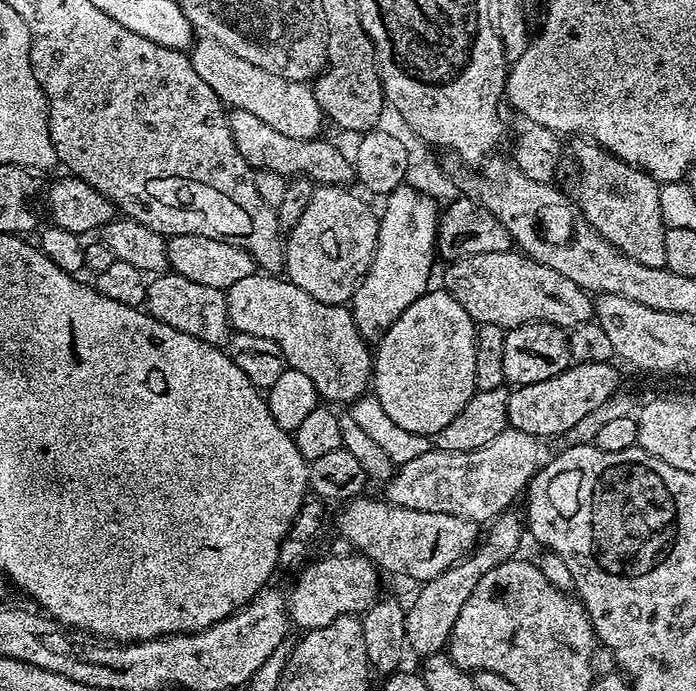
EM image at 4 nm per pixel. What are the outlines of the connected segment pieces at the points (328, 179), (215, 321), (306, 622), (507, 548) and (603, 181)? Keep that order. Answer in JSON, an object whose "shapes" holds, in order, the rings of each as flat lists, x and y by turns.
{"shapes":[[[231,109,227,113,228,124,232,127,234,142,246,158,246,162,253,170,273,172,285,178,306,176,317,186,344,186,354,176,354,164,348,160,325,138,303,140,302,138,286,138,286,134,278,134,266,122,262,122,254,114,246,110]],[[169,271,167,274,160,274,148,280,148,293,143,307,148,315,154,317,158,322,162,322,166,326,174,326,174,330,182,330,182,334,190,334,207,344,224,346,230,339,225,293,214,286,202,286,202,282,190,282,190,278,182,278,176,272]],[[359,554,351,556,325,555,324,560,308,564,296,576,292,592,287,593,288,615,291,623,300,630,311,630,330,626,340,616,363,614,371,604,376,603,377,565]],[[515,511,501,512,495,520,487,525,488,533,483,533,482,539,472,549,469,556,464,557,459,563,450,566,438,578,423,581,419,585,420,593,412,600,412,605,407,605,404,614,405,641,409,649,412,648,420,655,427,658,445,651,448,639,452,636,454,622,458,622,458,614,462,606,466,606,466,598,474,594,474,586,482,582,484,575,507,560,513,559,520,548,520,539,525,539,526,524,523,519,515,516]],[[587,138,577,139,573,144,576,145,570,148,570,156,572,152,576,159,574,199,586,222,590,222,590,226,594,226,594,230,626,258,642,266,663,268,666,262,666,242,662,210,658,210,658,181,641,168,622,162]]]}

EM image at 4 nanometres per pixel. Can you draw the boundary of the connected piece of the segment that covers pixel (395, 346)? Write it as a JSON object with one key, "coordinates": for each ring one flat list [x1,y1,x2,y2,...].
{"coordinates":[[429,290,425,292,423,296,418,297,418,299,395,320,390,326,390,330,380,339,378,347,374,352,374,395,382,402,382,410,386,410,386,414,390,414,390,419,398,422,398,426,402,426,402,430,410,430,414,434,422,434,429,438,435,437,437,432,440,432,446,426,450,426,450,422,454,422,454,418,462,411,462,406,466,406,466,402,470,402,470,398,476,393,476,383,474,382,476,329,477,325,470,318,470,314,466,314,466,310,462,310,462,306,458,306,458,302,449,292]]}

